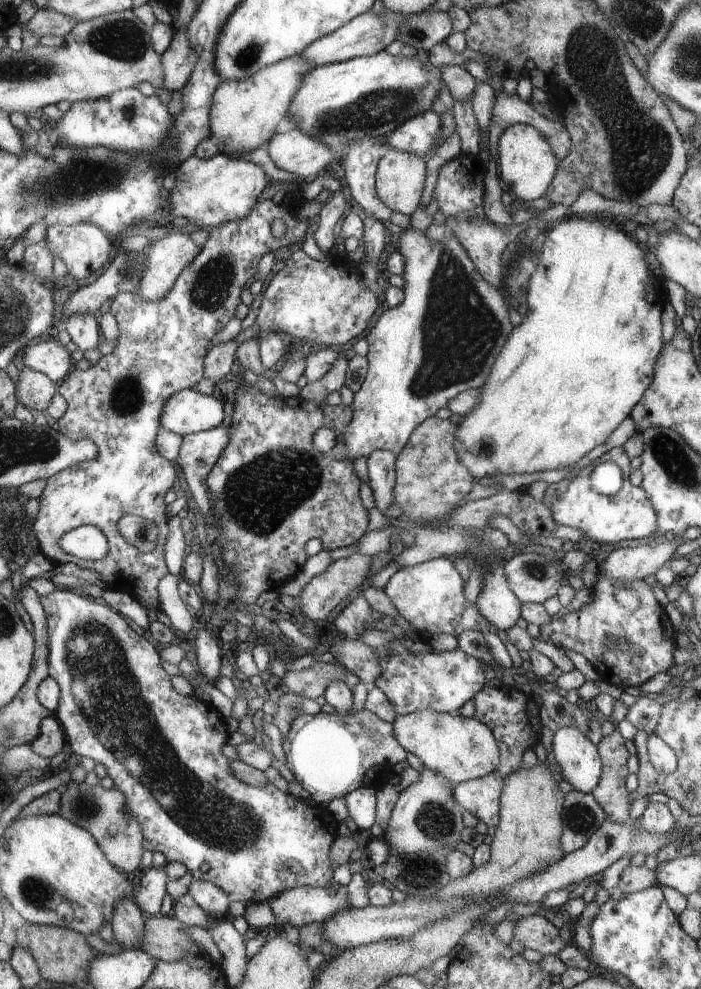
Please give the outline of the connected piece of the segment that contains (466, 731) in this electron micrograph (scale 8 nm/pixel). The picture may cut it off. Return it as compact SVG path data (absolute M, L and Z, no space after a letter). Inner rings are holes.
M454 710L449 713L418 711L397 715L392 722L394 738L410 754L415 754L424 767L455 785L494 773L502 764L501 746L491 727L476 718L466 718Z

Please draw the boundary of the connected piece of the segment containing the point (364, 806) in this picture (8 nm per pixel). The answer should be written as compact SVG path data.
M364 784L344 797L348 808L348 822L368 831L376 822L376 786Z

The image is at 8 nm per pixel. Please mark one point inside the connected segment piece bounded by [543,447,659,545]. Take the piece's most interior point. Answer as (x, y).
(629, 514)

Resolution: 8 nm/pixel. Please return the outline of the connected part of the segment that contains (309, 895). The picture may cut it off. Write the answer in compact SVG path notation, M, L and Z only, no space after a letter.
M332 884L328 888L311 886L284 890L267 901L276 924L288 923L299 929L306 924L326 922L336 910L351 908L346 885Z

